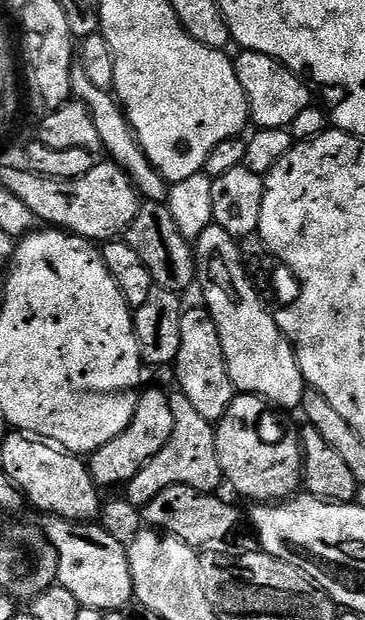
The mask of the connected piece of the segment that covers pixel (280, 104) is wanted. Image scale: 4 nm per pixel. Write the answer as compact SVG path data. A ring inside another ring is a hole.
M243 50L240 55L240 58L234 59L235 71L237 78L241 80L241 88L245 88L247 102L251 105L250 121L256 127L289 128L293 120L297 120L297 116L305 112L305 108L313 105L312 87L288 66L261 52Z

